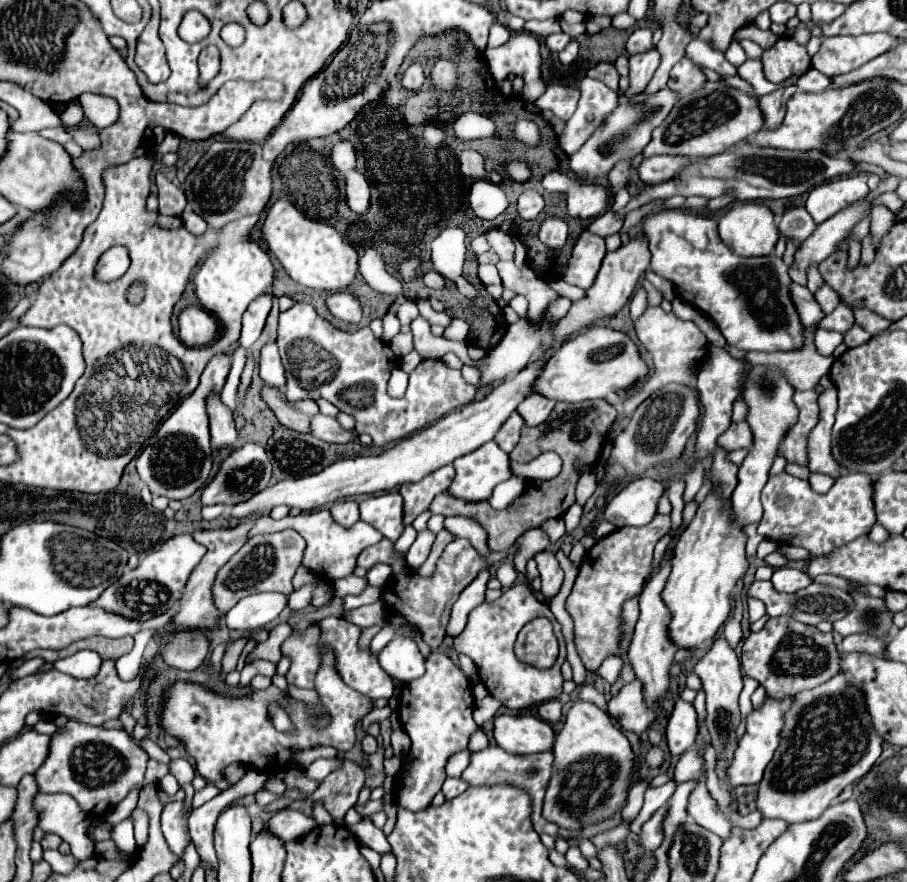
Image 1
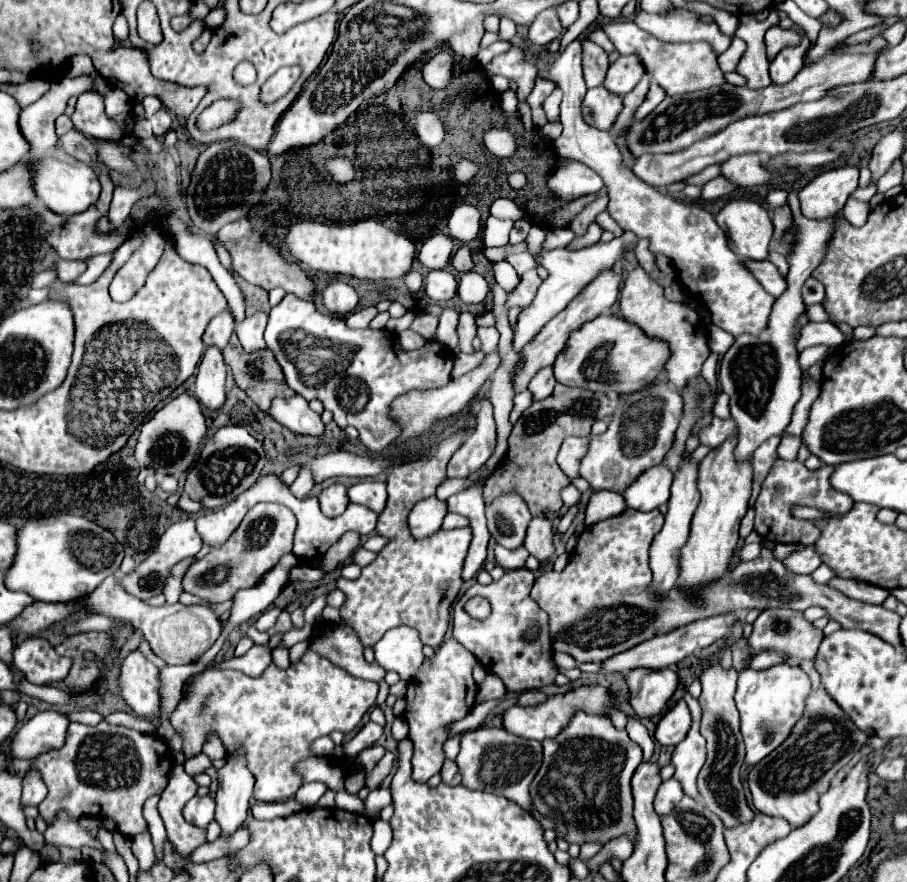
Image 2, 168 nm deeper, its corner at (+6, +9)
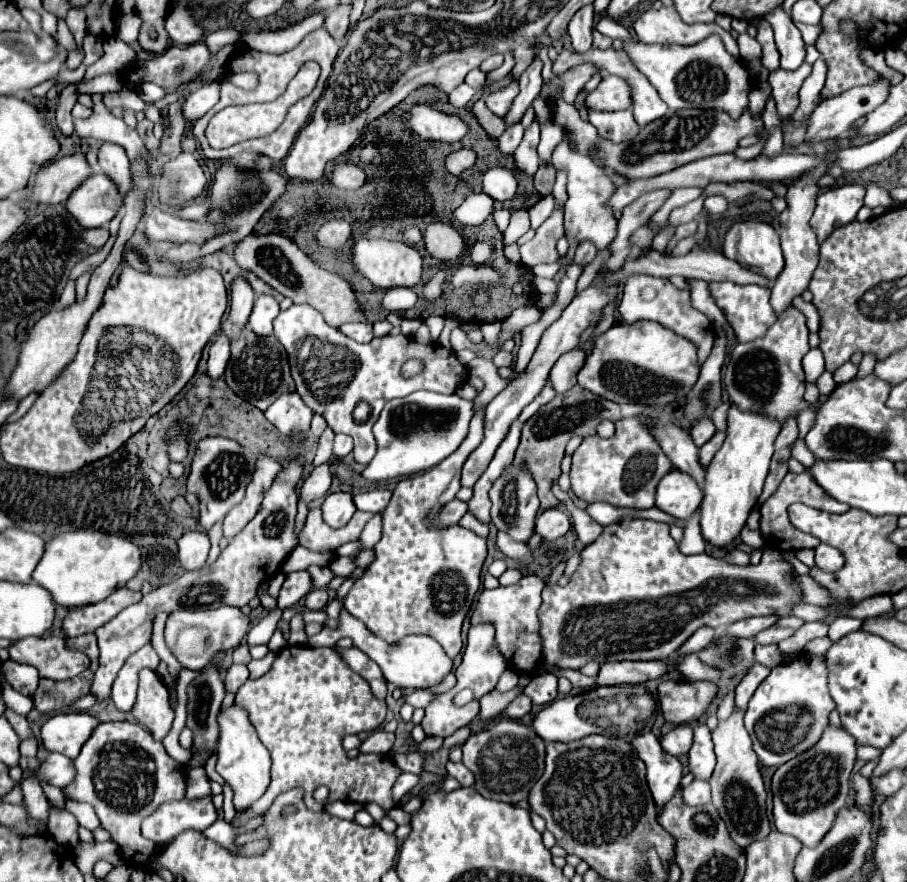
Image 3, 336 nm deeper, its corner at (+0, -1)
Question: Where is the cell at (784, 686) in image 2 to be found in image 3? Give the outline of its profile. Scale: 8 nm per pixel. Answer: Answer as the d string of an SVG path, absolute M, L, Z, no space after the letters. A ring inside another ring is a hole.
M800 655L774 667L770 675L760 683L748 703L744 723L762 765L780 767L818 743L824 727L828 727L828 717L836 707L828 693L826 679L828 667L824 655L814 655L814 659ZM776 711L784 711L790 717L776 717Z

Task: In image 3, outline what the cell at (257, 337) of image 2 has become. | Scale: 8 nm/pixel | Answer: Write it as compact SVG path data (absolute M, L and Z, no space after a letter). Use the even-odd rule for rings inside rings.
M258 295L254 301L252 315L248 319L250 329L256 335L270 335L272 333L272 321L278 315L278 301L272 295Z

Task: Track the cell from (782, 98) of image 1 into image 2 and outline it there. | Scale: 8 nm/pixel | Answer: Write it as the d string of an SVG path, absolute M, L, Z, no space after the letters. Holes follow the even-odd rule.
M804 36L801 38L801 41L802 43L798 47L786 47L786 49L782 49L780 55L770 63L772 85L786 85L804 67L802 55L808 49L810 40L807 36Z

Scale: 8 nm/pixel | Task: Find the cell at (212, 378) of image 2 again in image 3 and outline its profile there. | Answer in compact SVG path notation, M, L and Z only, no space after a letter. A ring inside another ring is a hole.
M222 331L216 335L216 339L210 345L210 357L208 357L208 375L212 379L220 377L226 369L226 363L230 359L230 341L226 339L226 335L222 335Z

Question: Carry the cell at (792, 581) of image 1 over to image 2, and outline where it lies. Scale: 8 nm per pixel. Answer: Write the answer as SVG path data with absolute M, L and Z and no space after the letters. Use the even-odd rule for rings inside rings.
M806 547L800 553L792 553L790 557L784 559L784 567L790 569L792 573L800 573L800 575L810 575L818 565L820 565L820 557L816 555L814 547Z

